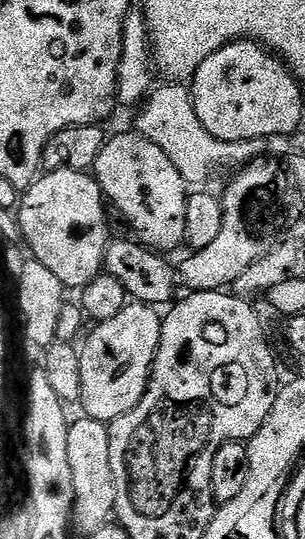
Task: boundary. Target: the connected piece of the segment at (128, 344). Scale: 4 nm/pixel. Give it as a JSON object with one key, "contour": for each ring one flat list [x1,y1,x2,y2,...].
{"contour":[[129,302,115,318,96,325,94,332,84,337,85,345,79,348,83,382,79,404,85,407,84,415,112,422,139,406,149,385,149,373,153,371,162,319,162,313,154,305]]}

